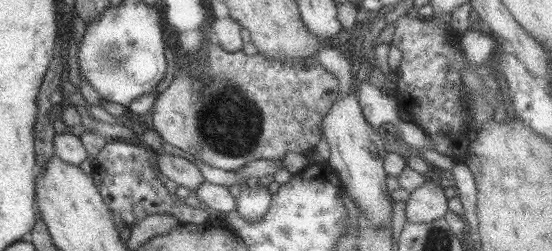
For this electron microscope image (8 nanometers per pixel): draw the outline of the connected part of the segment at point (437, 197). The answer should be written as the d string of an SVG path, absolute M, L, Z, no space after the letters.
M426 178L422 186L409 194L404 209L406 222L419 224L443 217L448 211L443 191L439 185Z

